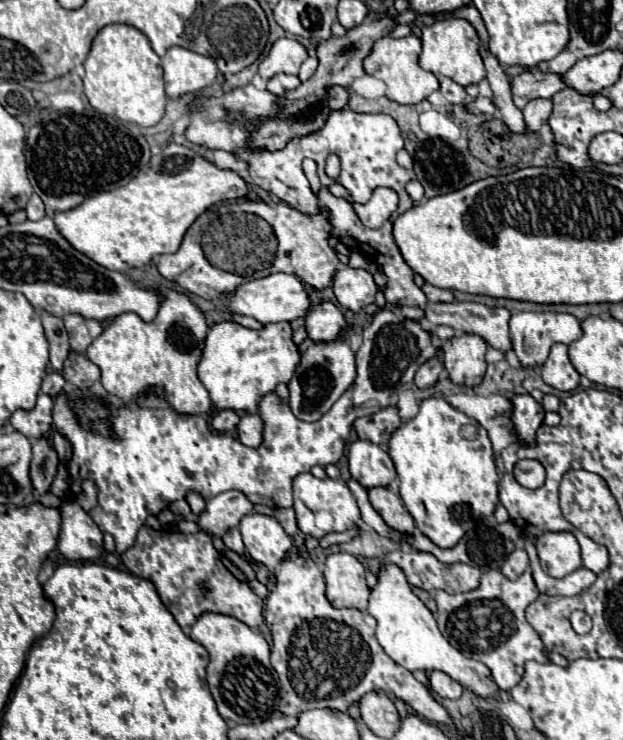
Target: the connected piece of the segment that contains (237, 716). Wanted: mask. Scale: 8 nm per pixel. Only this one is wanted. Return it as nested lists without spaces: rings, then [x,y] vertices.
[[[203,613],[193,623],[189,637],[201,643],[209,653],[207,683],[223,719],[235,723],[261,723],[279,715],[279,677],[269,663],[269,645],[259,631],[249,629],[231,615]]]

